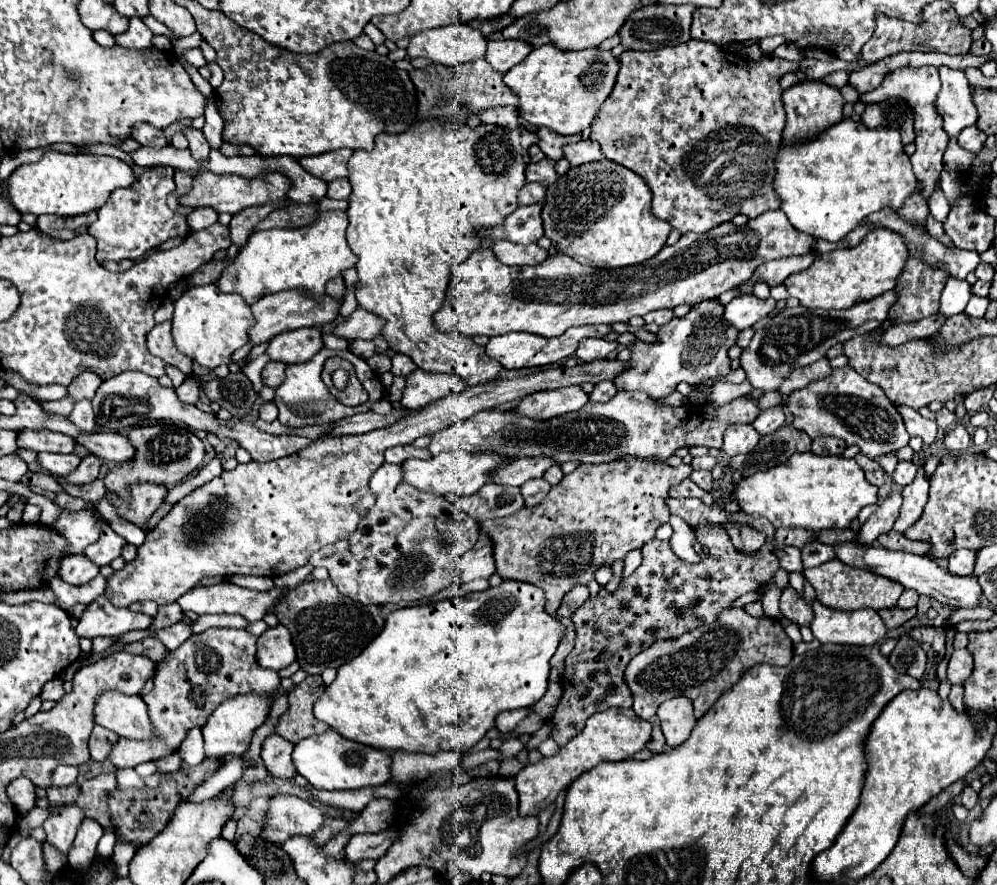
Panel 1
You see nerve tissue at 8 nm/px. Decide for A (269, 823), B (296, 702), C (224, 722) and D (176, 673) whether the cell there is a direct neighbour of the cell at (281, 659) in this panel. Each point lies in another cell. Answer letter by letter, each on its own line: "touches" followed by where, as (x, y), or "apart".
A: apart
B: apart
C: apart
D: touches (258, 662)

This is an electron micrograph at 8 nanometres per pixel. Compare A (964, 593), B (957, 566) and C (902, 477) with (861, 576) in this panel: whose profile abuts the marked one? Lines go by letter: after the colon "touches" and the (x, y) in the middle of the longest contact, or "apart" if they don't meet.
A: touches (872, 571)
B: apart
C: apart

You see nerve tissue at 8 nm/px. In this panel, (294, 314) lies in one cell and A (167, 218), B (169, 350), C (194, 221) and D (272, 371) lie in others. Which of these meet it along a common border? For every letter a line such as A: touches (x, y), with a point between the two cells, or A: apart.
A: apart
B: apart
C: apart
D: apart

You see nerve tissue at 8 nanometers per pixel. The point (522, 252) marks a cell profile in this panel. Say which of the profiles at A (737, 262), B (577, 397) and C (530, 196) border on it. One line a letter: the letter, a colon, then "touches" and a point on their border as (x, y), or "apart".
A: touches (514, 265)
B: apart
C: apart

